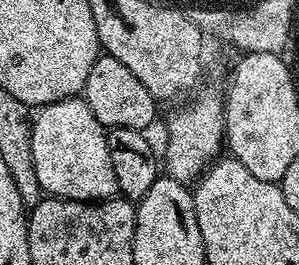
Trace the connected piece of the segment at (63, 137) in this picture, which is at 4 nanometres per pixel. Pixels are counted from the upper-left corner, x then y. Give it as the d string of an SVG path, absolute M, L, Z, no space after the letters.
M79 96L43 106L32 122L32 141L35 174L47 196L67 201L106 201L117 196L107 132Z

